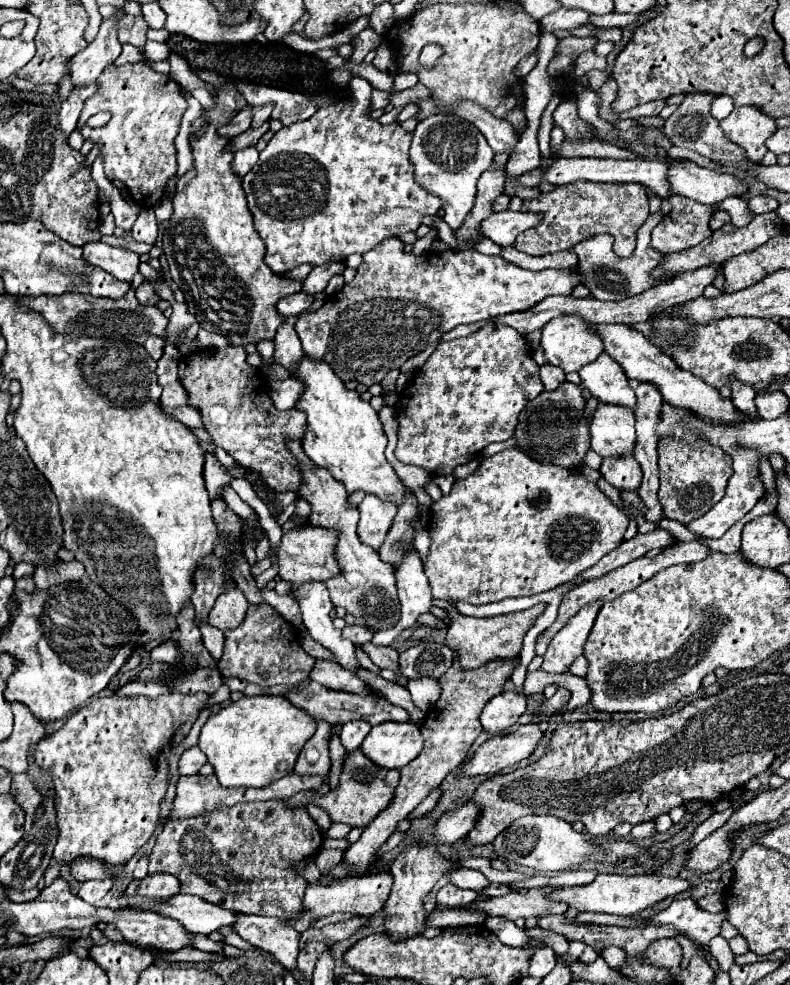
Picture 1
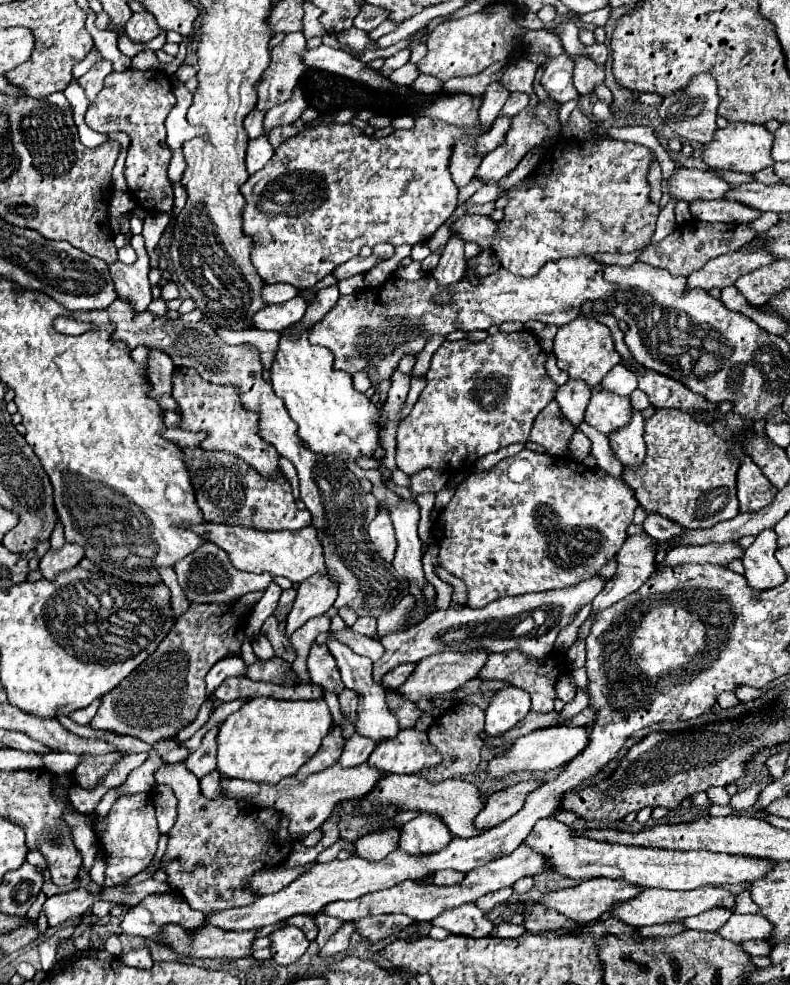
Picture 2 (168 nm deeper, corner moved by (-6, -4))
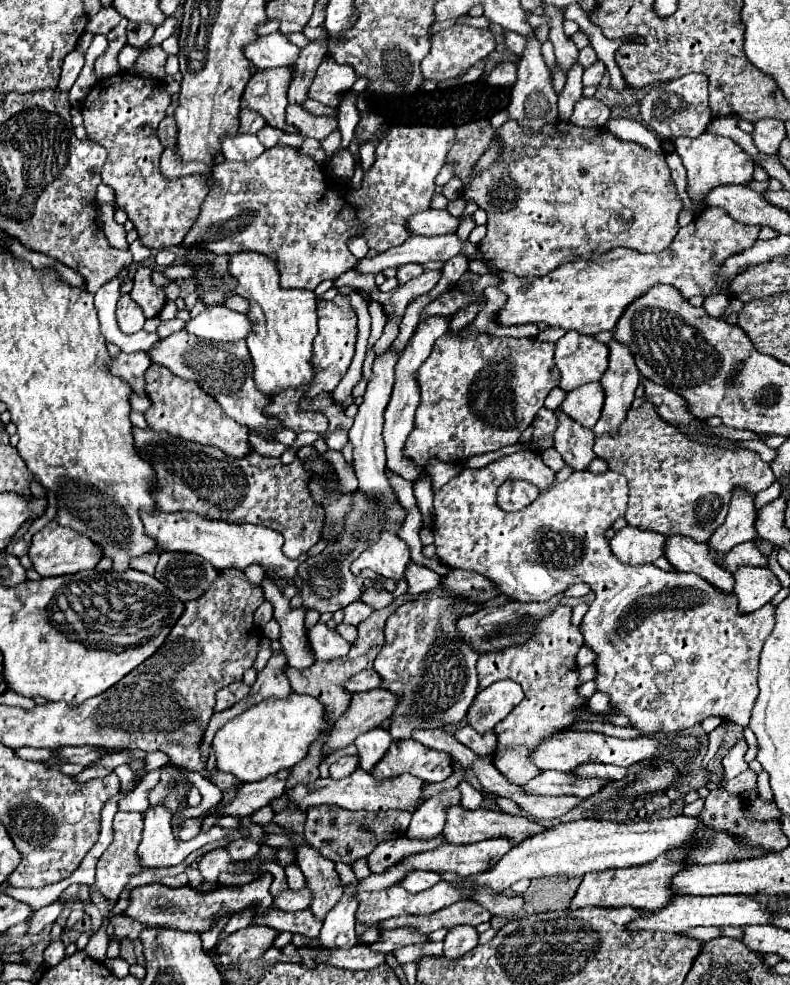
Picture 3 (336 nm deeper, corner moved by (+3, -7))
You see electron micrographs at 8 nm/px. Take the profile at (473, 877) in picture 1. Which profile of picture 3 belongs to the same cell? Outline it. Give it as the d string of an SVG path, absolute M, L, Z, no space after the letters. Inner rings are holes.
M409 871L409 875L405 875L405 879L401 879L399 885L405 887L405 891L409 891L409 893L419 893L419 891L425 891L425 889L433 887L439 881L441 881L441 877L437 873Z

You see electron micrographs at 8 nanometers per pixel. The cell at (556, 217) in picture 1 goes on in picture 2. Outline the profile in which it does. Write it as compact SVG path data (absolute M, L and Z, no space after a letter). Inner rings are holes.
M612 138L578 144L566 140L562 144L564 150L560 150L558 144L546 150L546 158L538 164L534 172L534 184L530 188L518 188L508 192L510 202L504 208L506 216L500 222L498 238L492 246L492 252L512 274L534 276L546 262L568 256L642 250L648 246L650 236L654 234L660 208L650 200L650 186L646 180L648 166L654 160L652 150L634 142L620 142Z

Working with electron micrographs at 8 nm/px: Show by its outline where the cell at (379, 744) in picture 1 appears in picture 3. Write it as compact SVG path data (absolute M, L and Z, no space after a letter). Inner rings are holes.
M413 739L395 741L371 775L375 779L391 779L403 773L411 773L425 783L439 783L453 773L453 759L451 755L429 749Z

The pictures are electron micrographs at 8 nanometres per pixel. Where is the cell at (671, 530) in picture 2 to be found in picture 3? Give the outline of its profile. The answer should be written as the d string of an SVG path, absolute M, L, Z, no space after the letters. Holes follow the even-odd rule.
M675 535L667 541L665 557L677 571L691 571L703 577L707 583L713 583L713 587L717 587L719 591L733 591L733 575L723 567L715 565L713 559L709 559L707 543L697 543L689 537Z

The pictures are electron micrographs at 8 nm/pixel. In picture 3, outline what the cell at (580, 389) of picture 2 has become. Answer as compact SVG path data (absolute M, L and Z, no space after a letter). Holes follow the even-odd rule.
M557 409L557 415L559 415L559 427L553 433L553 439L555 439L553 449L561 453L561 457L565 459L565 465L569 465L571 471L589 469L589 463L595 457L593 431L581 427L577 421L563 415L559 409Z

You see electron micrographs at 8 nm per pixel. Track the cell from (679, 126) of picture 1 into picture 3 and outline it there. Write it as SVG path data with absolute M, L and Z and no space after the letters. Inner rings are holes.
M691 73L675 81L655 83L641 99L641 117L659 137L665 137L665 139L677 139L679 135L685 135L685 137L701 135L711 123L707 77L701 73Z

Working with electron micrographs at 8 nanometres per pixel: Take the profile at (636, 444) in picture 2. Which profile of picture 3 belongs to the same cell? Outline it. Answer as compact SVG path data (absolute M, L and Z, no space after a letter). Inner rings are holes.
M611 339L607 347L609 347L609 369L599 381L605 391L605 407L601 419L593 427L593 433L597 437L617 433L617 427L627 417L629 405L635 397L635 389L641 377L631 351L623 343Z

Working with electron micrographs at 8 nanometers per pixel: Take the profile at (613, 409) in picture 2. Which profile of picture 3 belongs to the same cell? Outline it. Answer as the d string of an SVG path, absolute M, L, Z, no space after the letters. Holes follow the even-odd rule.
M585 383L585 385L569 391L567 397L563 399L563 403L559 405L559 409L565 415L569 415L571 419L575 419L577 423L581 423L583 427L591 429L601 417L603 401L605 401L605 393L603 393L601 385Z

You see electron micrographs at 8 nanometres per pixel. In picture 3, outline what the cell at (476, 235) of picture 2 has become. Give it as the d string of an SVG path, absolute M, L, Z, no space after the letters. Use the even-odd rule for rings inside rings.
M445 209L421 211L413 215L413 219L409 219L409 231L413 231L413 235L425 235L425 237L447 235L447 233L455 233L457 227L459 227L459 219L449 215Z

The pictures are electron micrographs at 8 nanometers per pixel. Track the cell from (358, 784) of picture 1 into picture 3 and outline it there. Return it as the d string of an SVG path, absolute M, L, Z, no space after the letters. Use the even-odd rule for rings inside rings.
M461 805L449 807L447 811L447 831L445 839L449 843L467 845L467 843L479 843L485 839L505 837L511 839L513 845L545 831L539 823L527 821L523 817L497 813L497 811L465 811Z

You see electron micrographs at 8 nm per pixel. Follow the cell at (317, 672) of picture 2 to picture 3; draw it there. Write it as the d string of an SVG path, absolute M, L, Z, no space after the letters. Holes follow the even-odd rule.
M271 579L261 581L261 591L265 595L265 601L273 605L273 619L281 625L281 645L285 647L287 663L295 669L307 669L315 663L313 653L309 651L307 637L305 637L305 609L297 607L291 609L289 601L283 597L281 589Z

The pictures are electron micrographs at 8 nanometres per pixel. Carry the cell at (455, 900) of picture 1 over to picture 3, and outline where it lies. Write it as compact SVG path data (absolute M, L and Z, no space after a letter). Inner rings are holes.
M459 925L459 927L449 929L449 933L447 933L447 937L445 937L443 943L445 943L443 955L447 959L459 959L461 955L465 955L473 947L477 947L479 935L477 935L475 927L471 927L471 925Z

